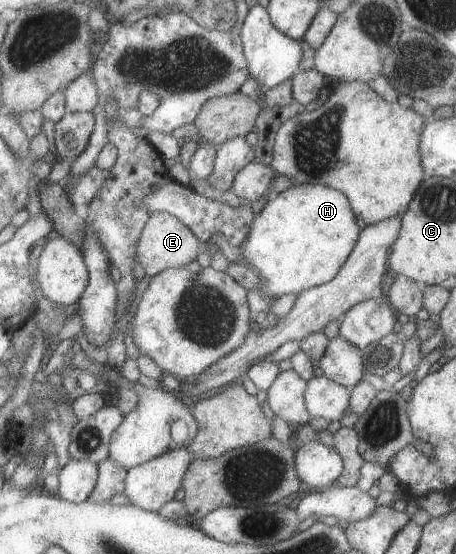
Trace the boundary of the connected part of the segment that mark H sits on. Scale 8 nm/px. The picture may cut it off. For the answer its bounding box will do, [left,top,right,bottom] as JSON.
[226,183,362,298]

